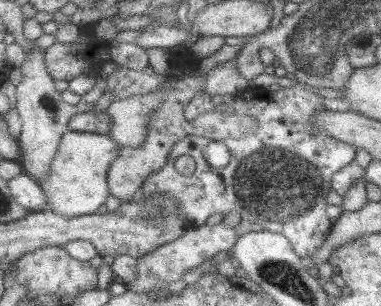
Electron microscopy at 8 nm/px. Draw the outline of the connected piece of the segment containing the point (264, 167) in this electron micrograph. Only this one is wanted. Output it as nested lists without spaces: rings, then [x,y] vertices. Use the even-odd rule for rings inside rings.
[[[302,83],[278,88],[275,93],[248,87],[235,95],[229,108],[256,118],[259,127],[252,135],[222,140],[232,154],[226,168],[212,168],[204,159],[210,138],[187,136],[175,143],[166,166],[145,184],[142,195],[146,198],[156,194],[172,197],[180,203],[179,215],[191,219],[197,227],[206,224],[213,214],[226,217],[229,213],[238,213],[240,223],[234,227],[237,239],[251,232],[272,231],[284,235],[302,260],[312,258],[326,242],[334,223],[326,213],[332,177],[354,161],[359,150],[317,130],[311,117],[326,109],[322,101],[318,92]],[[182,155],[194,158],[196,171],[192,175],[180,175],[176,171],[174,161]]]

